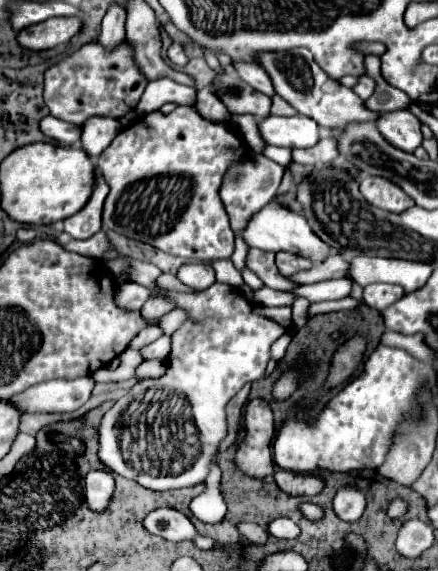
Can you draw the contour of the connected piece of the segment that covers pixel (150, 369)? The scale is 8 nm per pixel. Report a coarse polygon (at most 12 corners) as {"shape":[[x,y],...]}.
{"shape":[[143,360],[137,376],[159,378],[165,370],[163,360]]}

